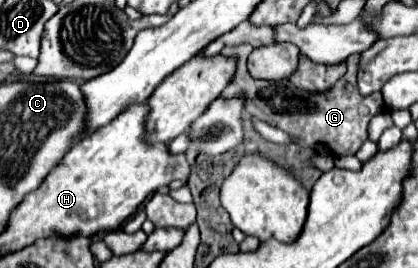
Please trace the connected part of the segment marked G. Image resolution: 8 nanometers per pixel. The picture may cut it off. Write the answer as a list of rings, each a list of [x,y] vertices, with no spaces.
[[[239,44],[237,48],[223,48],[223,56],[239,56],[239,68],[233,78],[233,82],[225,88],[223,96],[231,98],[237,94],[245,94],[245,112],[249,112],[253,118],[259,118],[271,126],[281,128],[287,132],[297,146],[313,148],[317,144],[327,146],[337,156],[355,154],[361,144],[367,140],[367,126],[371,118],[385,110],[383,96],[379,92],[371,96],[361,96],[357,90],[357,64],[359,54],[353,54],[347,58],[347,72],[345,76],[323,94],[305,94],[293,88],[291,82],[267,82],[267,80],[255,80],[249,76],[245,68],[245,44]]]

